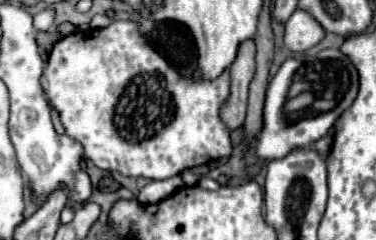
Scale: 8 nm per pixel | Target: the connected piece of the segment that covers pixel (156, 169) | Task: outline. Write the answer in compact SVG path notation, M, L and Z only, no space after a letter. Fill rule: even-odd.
M113 21L105 29L89 29L59 39L43 69L47 81L47 99L59 113L59 119L71 139L83 145L83 155L99 169L117 171L129 177L167 179L185 169L205 165L209 161L229 157L229 131L219 119L219 109L229 95L229 73L215 81L183 79L179 73L137 33L133 21ZM127 89L127 105L119 105Z

